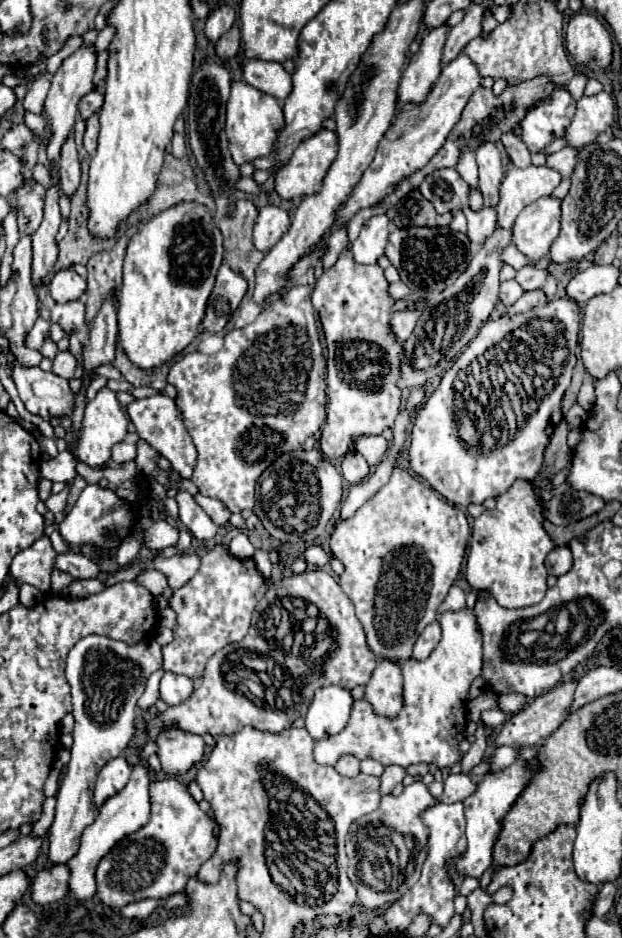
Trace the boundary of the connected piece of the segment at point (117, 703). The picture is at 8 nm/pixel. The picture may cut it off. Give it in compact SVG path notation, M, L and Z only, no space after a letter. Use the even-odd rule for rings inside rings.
M100 634L82 638L66 658L66 678L72 686L72 714L74 714L74 744L68 772L56 794L56 818L50 828L48 840L50 862L68 862L78 850L78 838L98 814L94 804L94 780L100 770L100 750L110 750L110 760L120 756L136 734L136 702L144 692L148 676L162 668L160 644L150 638L142 644L122 644Z

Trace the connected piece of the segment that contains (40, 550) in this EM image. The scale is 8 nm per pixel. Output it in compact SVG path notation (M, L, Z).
M44 534L30 548L14 556L10 566L10 576L18 584L32 584L40 592L50 592L50 574L56 552L50 544L50 538Z

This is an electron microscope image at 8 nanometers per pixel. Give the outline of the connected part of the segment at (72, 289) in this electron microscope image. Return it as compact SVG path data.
M74 268L58 270L50 280L50 294L56 302L70 302L80 298L80 294L86 290L86 280L80 278Z

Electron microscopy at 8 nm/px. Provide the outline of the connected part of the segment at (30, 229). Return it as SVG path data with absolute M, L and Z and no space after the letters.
M26 176L26 184L18 188L18 192L12 192L8 198L10 208L16 210L18 230L20 234L34 234L42 220L42 208L44 208L44 186Z

